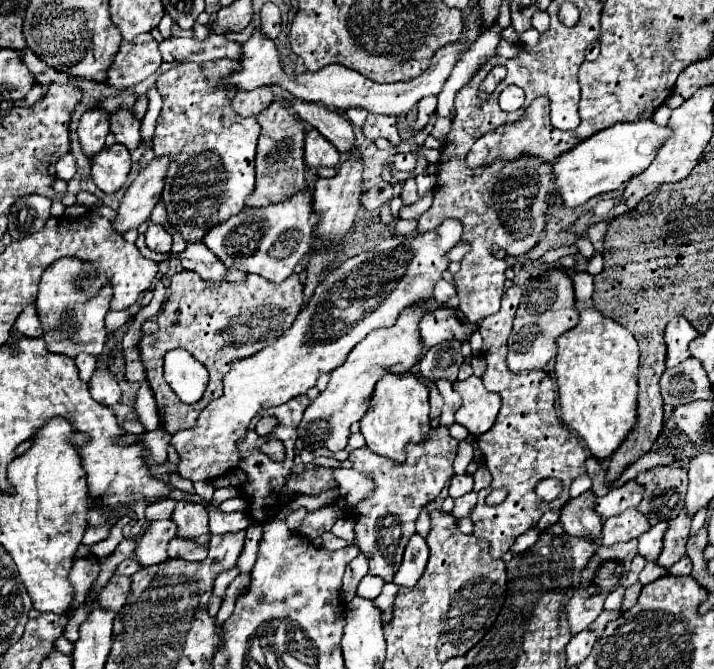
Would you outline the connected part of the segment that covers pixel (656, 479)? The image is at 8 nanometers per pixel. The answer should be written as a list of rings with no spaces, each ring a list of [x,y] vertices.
[[[659,466],[637,474],[635,482],[645,488],[645,496],[637,510],[647,516],[651,526],[663,520],[673,520],[685,506],[687,470],[683,468]]]

